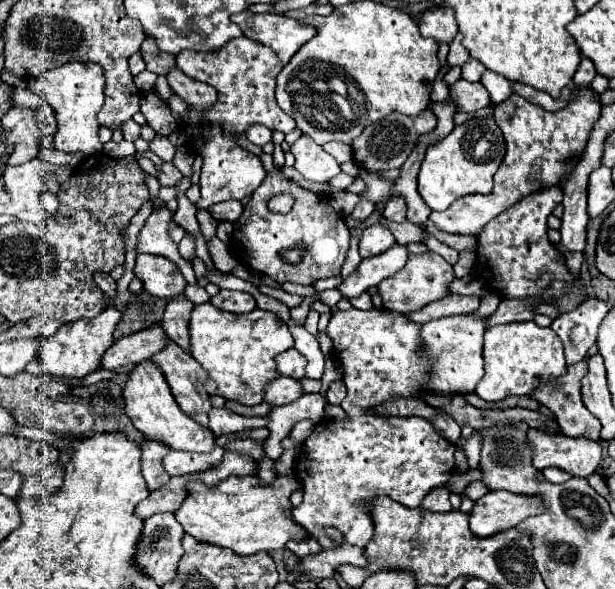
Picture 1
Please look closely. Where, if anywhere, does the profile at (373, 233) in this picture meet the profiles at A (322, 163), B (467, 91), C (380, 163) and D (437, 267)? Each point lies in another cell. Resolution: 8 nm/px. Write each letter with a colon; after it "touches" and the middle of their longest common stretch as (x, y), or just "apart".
A: apart
B: apart
C: apart
D: apart

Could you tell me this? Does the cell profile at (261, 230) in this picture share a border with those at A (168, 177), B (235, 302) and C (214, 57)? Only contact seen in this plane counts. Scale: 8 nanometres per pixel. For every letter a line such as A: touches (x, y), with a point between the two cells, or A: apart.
A: apart
B: apart
C: touches (259, 185)

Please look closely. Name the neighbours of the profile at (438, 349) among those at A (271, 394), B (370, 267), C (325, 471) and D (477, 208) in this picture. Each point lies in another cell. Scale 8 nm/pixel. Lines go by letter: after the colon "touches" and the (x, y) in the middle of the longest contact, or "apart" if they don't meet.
A: apart
B: apart
C: touches (425, 358)
D: apart

